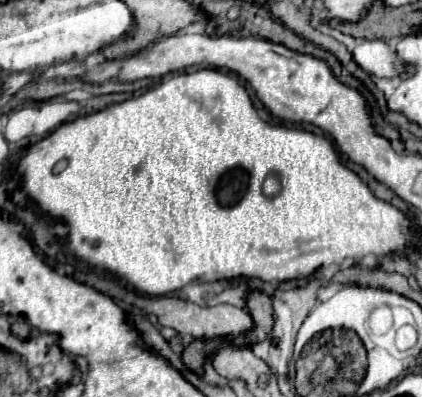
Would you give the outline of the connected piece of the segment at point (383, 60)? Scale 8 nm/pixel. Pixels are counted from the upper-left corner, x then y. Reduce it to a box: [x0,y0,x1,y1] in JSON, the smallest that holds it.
[354,40,398,78]

